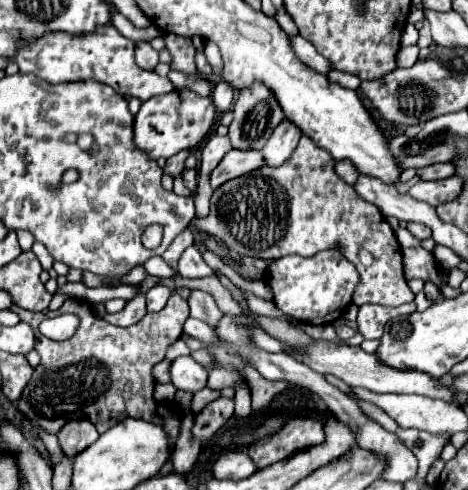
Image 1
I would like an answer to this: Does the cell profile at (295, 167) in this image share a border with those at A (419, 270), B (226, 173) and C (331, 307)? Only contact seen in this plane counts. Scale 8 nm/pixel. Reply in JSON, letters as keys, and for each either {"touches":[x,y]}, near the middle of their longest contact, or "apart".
{"A":{"touches":[402,265]},"B":{"touches":[239,176]},"C":{"touches":[328,249]}}

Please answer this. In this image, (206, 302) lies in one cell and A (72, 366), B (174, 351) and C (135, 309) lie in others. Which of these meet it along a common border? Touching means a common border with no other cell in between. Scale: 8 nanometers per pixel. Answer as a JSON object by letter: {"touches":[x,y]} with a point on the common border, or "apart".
{"A":{"touches":[188,307]},"B":"apart","C":"apart"}

